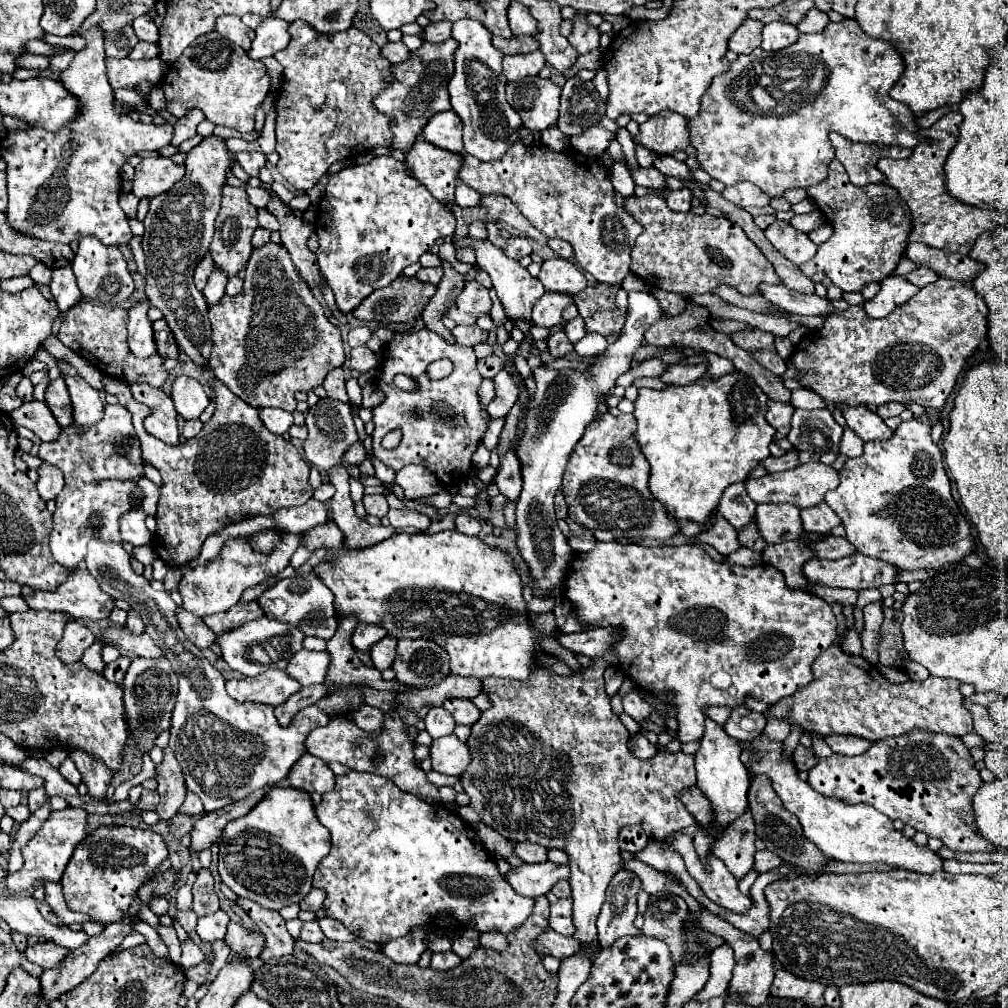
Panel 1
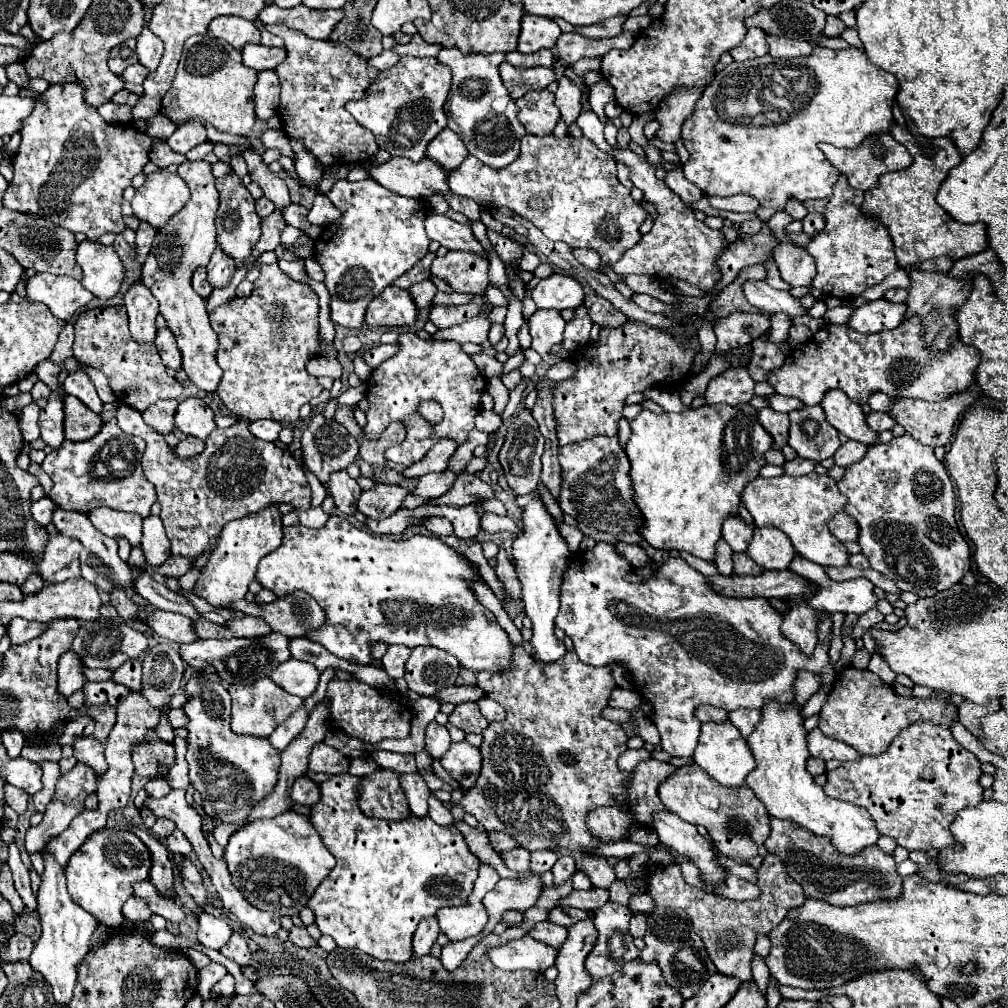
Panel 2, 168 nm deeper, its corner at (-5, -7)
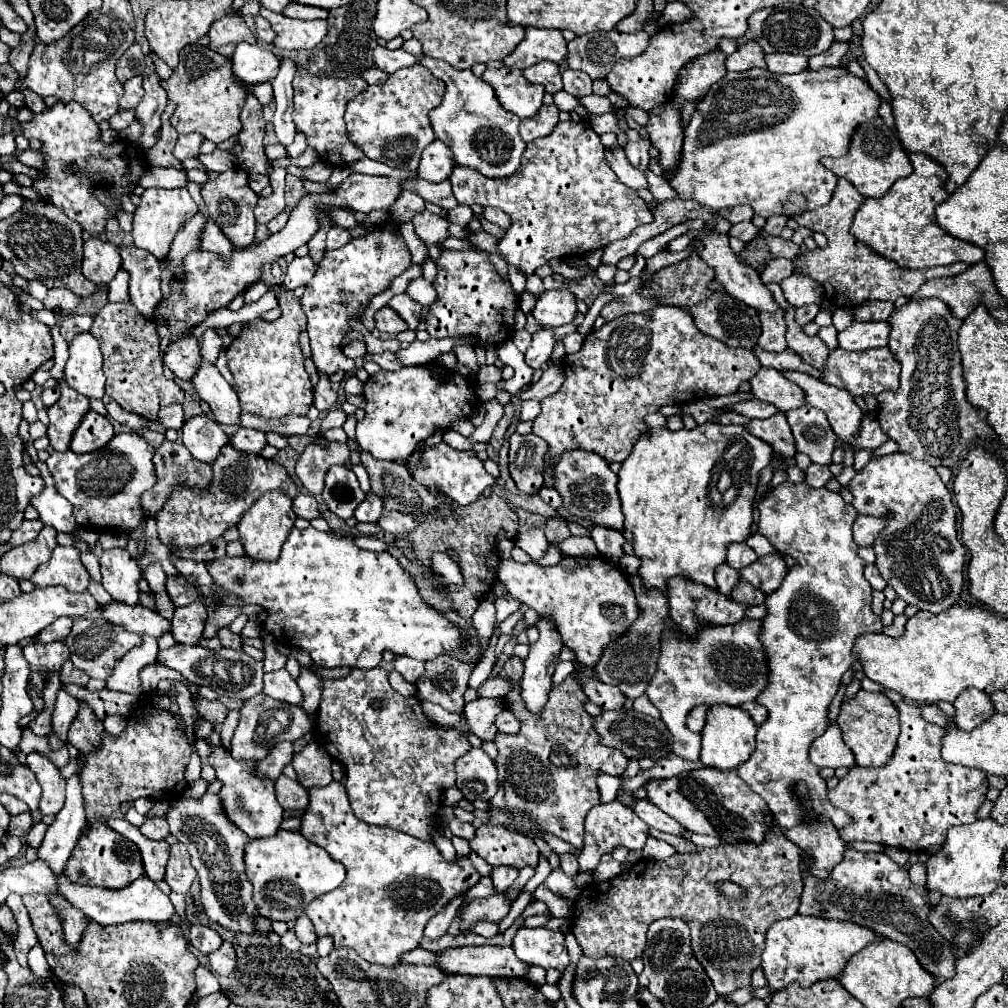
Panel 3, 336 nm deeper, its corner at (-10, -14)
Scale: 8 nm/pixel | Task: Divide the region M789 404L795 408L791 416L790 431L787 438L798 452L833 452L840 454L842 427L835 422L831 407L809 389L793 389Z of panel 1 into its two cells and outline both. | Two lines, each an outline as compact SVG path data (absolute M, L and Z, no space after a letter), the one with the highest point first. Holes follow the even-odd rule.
M793 389L789 404L794 408L812 410L826 408L826 403L809 389Z
M831 407L795 408L787 438L798 452L840 454L842 427L835 422Z

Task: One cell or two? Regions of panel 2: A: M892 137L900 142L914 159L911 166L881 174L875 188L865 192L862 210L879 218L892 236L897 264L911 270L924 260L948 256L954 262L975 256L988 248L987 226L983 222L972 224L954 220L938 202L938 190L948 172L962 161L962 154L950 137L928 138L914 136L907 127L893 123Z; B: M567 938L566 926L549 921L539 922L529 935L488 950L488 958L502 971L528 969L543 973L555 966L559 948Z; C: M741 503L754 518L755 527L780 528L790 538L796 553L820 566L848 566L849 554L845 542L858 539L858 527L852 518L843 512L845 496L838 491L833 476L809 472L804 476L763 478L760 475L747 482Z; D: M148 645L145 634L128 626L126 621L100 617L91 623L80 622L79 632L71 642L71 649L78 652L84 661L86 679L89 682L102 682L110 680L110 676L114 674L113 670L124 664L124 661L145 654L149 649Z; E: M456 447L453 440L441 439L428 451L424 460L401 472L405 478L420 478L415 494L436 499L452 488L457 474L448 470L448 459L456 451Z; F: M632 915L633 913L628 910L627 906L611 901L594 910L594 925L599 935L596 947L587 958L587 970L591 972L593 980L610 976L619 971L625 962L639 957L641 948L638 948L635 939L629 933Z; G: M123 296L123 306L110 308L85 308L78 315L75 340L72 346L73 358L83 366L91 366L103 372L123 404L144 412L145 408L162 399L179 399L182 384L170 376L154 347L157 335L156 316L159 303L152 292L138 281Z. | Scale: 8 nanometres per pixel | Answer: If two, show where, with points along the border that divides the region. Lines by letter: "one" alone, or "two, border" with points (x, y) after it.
A: one
B: two, border (529, 935), (544, 941), (558, 948)
C: two, border (842, 511), (840, 510), (835, 513), (827, 521), (826, 525), (827, 529), (843, 543)
D: two, border (85, 667), (104, 667), (112, 671)
E: two, border (447, 469), (429, 472), (419, 477)
F: one
G: two, border (124, 305), (130, 337), (139, 343), (153, 343)

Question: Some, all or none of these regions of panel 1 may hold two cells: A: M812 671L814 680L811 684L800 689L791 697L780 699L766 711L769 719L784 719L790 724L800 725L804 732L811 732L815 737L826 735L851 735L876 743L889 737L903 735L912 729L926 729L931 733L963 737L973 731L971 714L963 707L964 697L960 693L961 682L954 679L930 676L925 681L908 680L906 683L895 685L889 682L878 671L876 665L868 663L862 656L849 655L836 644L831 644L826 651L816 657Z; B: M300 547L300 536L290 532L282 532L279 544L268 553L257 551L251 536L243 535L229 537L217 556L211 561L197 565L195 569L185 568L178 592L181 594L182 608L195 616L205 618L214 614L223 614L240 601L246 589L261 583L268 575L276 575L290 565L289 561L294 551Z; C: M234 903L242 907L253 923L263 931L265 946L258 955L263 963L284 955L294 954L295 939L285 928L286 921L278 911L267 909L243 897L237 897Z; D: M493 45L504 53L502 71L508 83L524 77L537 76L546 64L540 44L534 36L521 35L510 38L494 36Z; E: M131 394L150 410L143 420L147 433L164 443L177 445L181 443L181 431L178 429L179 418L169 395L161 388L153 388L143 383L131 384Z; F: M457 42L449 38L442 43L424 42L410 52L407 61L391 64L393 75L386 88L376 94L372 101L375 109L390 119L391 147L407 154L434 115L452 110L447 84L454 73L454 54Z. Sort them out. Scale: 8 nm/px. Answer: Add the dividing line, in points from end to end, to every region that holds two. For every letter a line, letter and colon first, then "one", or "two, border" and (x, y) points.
A: one
B: one
C: one
D: two, border (539, 50), (535, 49), (530, 52), (507, 54), (504, 56)
E: one
F: one

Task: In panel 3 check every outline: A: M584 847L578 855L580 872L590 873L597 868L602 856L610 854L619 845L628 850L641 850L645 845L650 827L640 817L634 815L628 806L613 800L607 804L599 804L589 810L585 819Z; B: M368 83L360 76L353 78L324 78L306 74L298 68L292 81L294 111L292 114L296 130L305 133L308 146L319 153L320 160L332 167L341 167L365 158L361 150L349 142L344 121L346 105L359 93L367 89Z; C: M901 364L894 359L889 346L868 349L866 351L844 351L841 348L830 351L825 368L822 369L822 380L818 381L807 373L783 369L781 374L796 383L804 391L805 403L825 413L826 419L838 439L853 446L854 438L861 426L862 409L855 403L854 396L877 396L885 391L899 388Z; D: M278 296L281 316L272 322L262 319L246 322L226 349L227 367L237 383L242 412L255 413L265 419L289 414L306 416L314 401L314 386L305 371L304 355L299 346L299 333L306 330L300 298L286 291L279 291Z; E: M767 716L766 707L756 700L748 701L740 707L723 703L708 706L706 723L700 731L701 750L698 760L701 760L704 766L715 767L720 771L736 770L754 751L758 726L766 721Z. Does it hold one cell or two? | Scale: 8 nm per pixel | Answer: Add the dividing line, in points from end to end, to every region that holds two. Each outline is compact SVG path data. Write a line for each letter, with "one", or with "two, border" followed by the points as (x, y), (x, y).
A: one
B: one
C: two, border (821, 380), (847, 390), (854, 395)
D: one
E: two, border (741, 708), (750, 716), (758, 725)

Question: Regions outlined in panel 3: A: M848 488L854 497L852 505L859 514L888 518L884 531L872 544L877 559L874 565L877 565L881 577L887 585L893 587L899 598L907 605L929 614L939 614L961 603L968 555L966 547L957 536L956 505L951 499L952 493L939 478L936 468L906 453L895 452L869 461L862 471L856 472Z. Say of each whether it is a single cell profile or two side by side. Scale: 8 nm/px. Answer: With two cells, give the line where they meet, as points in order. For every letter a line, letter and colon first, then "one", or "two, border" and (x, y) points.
A: one

